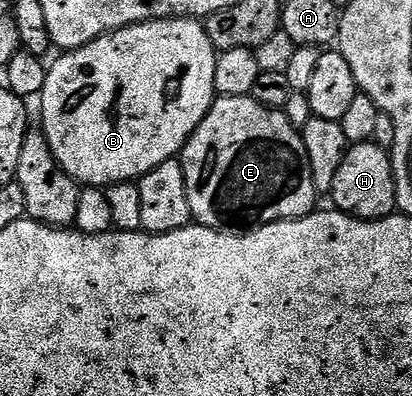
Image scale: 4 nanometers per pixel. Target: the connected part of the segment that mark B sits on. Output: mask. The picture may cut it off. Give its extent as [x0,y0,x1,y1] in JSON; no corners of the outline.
[38,17,218,187]

